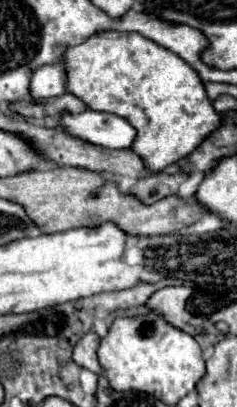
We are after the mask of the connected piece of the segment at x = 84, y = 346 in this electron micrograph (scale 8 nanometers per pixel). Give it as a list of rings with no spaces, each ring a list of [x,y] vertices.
[[[96,333],[84,335],[84,337],[76,343],[72,359],[74,359],[80,367],[86,367],[86,369],[90,369],[90,371],[94,371],[94,373],[100,375],[100,373],[102,373],[102,367],[100,367],[100,361],[98,361],[98,355],[96,355],[98,345],[100,345],[100,337],[98,337]]]

